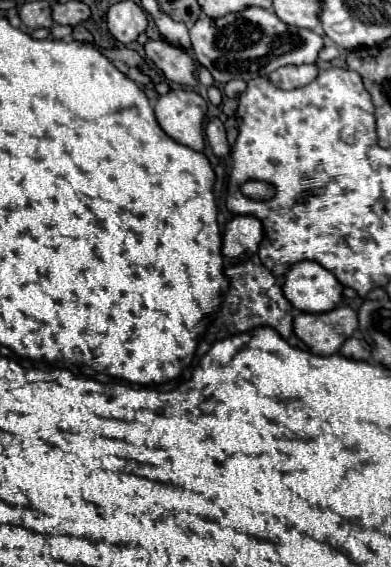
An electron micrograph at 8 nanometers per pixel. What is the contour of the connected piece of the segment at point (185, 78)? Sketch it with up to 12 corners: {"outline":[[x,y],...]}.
{"outline":[[167,40],[145,52],[169,82],[195,86],[195,58]]}

